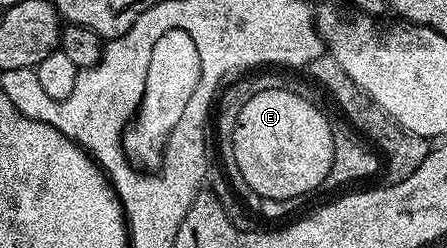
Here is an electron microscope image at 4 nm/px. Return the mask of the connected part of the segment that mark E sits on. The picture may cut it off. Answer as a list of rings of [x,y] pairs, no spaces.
[[[271,89],[250,99],[237,118],[233,131],[233,146],[236,147],[237,168],[261,198],[298,201],[299,196],[307,196],[314,188],[323,184],[323,179],[332,175],[335,167],[335,134],[333,124],[327,121],[318,103],[299,97],[289,90]]]

